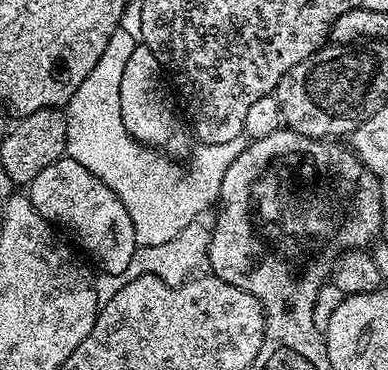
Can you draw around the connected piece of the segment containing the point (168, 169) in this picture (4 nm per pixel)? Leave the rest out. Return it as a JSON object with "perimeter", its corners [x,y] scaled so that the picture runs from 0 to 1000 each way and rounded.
{"perimeter":[[[322,81],[294,86],[227,211],[206,222],[165,303],[170,422],[237,459],[320,546],[356,665],[410,665],[454,643],[505,578],[564,549],[577,468],[634,403],[637,381],[616,373],[575,389],[513,386],[490,432],[490,465],[477,465],[436,432],[436,419],[345,378],[320,341],[320,319],[309,319],[309,200],[320,200],[320,168],[348,127],[348,100],[343,108]]]}

